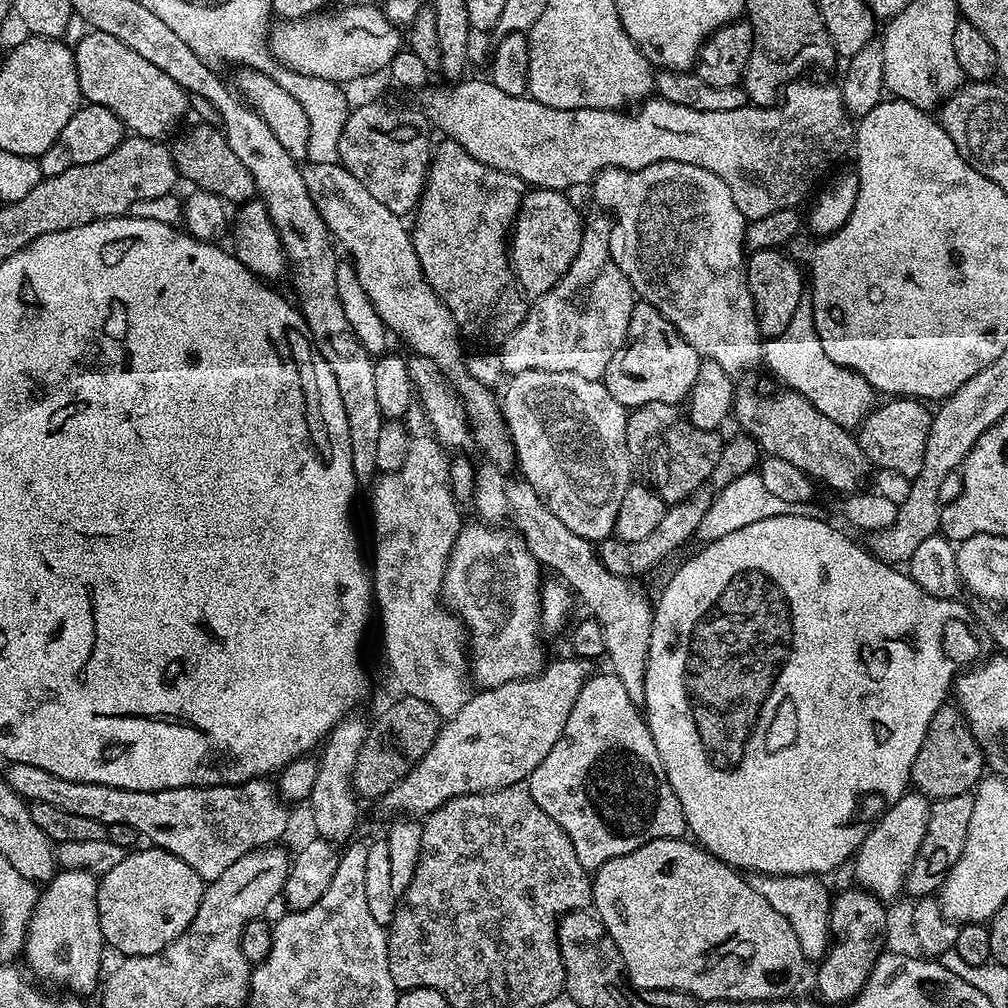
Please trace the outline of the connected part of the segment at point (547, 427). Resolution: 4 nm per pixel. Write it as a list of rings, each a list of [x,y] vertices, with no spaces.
[[[528,370],[515,373],[509,380],[504,400],[502,396],[502,411],[516,452],[515,463],[520,464],[519,475],[574,534],[593,542],[609,539],[616,530],[622,498],[626,498],[626,490],[634,482],[634,461],[626,444],[629,409],[606,390],[603,382],[582,378],[582,374]]]

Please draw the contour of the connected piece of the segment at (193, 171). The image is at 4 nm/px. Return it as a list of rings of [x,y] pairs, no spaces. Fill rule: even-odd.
[[[203,122],[193,123],[193,128],[189,132],[184,132],[176,141],[171,141],[172,157],[176,163],[177,173],[184,176],[199,191],[209,192],[211,195],[219,196],[220,199],[229,205],[239,206],[245,201],[253,199],[257,195],[256,183],[242,166],[242,158],[230,150],[228,140],[219,127]]]

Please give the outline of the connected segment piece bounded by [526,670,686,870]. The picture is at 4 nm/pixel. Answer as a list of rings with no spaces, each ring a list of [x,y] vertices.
[[[608,670],[601,676],[589,675],[585,679],[578,698],[574,698],[574,710],[566,718],[562,738],[554,742],[554,750],[542,758],[526,783],[534,802],[562,826],[574,846],[574,854],[578,854],[578,862],[589,870],[600,868],[610,858],[622,858],[622,854],[630,854],[638,846],[646,846],[646,842],[662,838],[679,840],[686,832],[682,802],[678,802],[678,794],[674,794],[666,778],[645,713],[630,702],[622,682]]]

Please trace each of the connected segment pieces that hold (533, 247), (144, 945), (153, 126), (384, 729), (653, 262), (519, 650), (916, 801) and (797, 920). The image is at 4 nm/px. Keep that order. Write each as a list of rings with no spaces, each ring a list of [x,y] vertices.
[[[533,187],[525,191],[520,209],[516,215],[516,222],[512,225],[510,237],[510,259],[512,261],[512,273],[520,283],[520,291],[525,297],[535,298],[546,294],[570,270],[570,264],[574,258],[578,258],[578,246],[582,246],[582,234],[584,233],[585,217],[580,217],[580,212],[567,200],[565,193],[558,188]]]
[[[155,846],[142,848],[129,851],[114,870],[103,873],[98,880],[98,922],[102,926],[105,945],[109,949],[117,948],[121,957],[158,954],[167,944],[177,940],[188,930],[194,914],[198,914],[206,887],[205,881],[190,870],[182,858]]]
[[[96,29],[86,32],[73,49],[81,97],[89,104],[114,110],[125,127],[147,140],[162,140],[190,110],[190,96],[174,78],[151,65],[112,34]]]
[[[401,695],[380,717],[371,721],[368,737],[352,771],[352,787],[361,797],[383,798],[430,750],[442,718],[422,698]]]
[[[663,160],[637,172],[628,172],[625,168],[607,168],[596,175],[590,191],[600,207],[597,209],[610,213],[610,254],[622,274],[626,274],[631,282],[633,293],[666,317],[678,334],[682,334],[682,338],[686,338],[686,342],[698,350],[701,358],[718,362],[722,369],[731,374],[748,372],[756,363],[759,365],[764,346],[752,295],[748,293],[744,242],[746,221],[742,210],[734,206],[734,194],[730,194],[730,186],[726,186],[718,174],[702,170],[702,166]]]
[[[487,522],[475,523],[465,523],[454,542],[440,599],[464,622],[470,641],[471,679],[477,680],[481,689],[497,688],[511,680],[537,676],[546,666],[540,645],[542,565],[530,554],[519,532]]]
[[[908,790],[897,804],[886,809],[883,816],[873,824],[854,857],[855,883],[865,892],[872,893],[882,902],[889,902],[888,900],[904,892],[910,866],[922,846],[922,838],[926,838],[929,807],[930,801],[927,796],[915,790]]]
[[[759,874],[751,877],[750,883],[786,922],[794,928],[798,936],[798,946],[802,948],[805,961],[819,962],[824,959],[824,953],[830,943],[830,929],[828,919],[832,913],[833,897],[828,896],[828,888],[823,884],[819,875],[814,876],[762,876]]]

